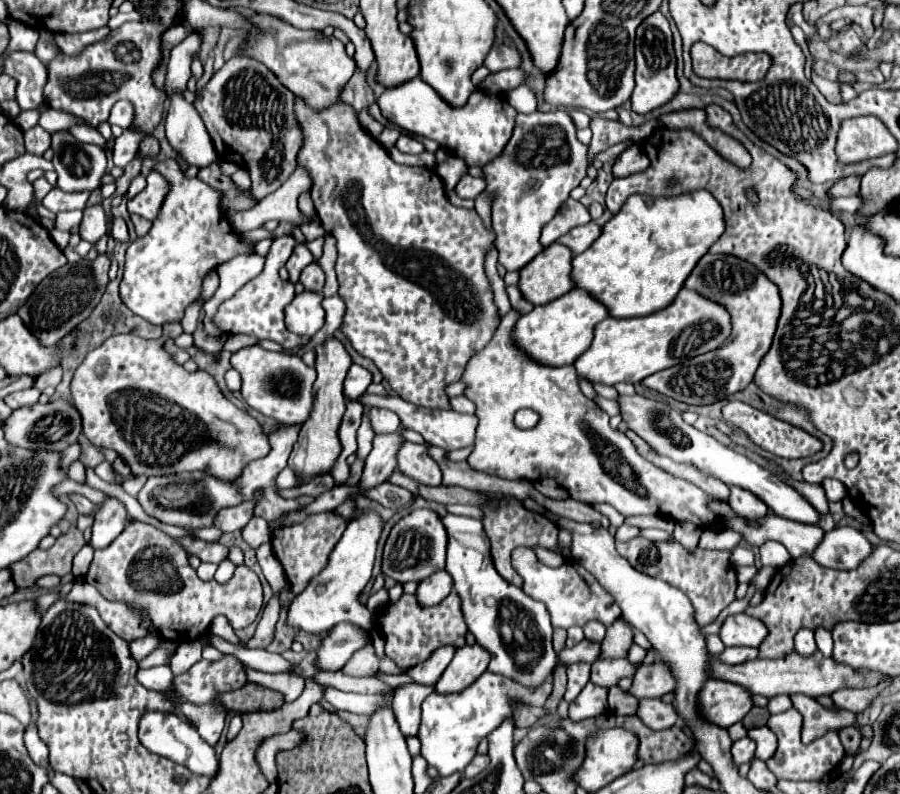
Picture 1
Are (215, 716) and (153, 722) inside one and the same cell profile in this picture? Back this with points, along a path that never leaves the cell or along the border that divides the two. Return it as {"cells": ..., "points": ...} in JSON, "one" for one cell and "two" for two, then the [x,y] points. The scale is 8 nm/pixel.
{"cells":"two","points":[[177,712],[195,726],[205,743],[214,746]]}

